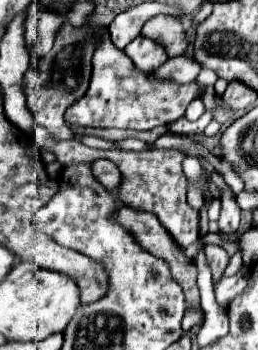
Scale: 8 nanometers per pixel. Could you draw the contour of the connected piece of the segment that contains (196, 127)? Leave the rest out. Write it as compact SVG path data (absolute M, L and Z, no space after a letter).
M208 111L198 121L188 121L186 117L180 117L178 121L174 121L174 123L168 125L168 131L170 133L182 133L182 135L194 137L194 135L200 135L210 121L212 121L212 113L208 113Z

